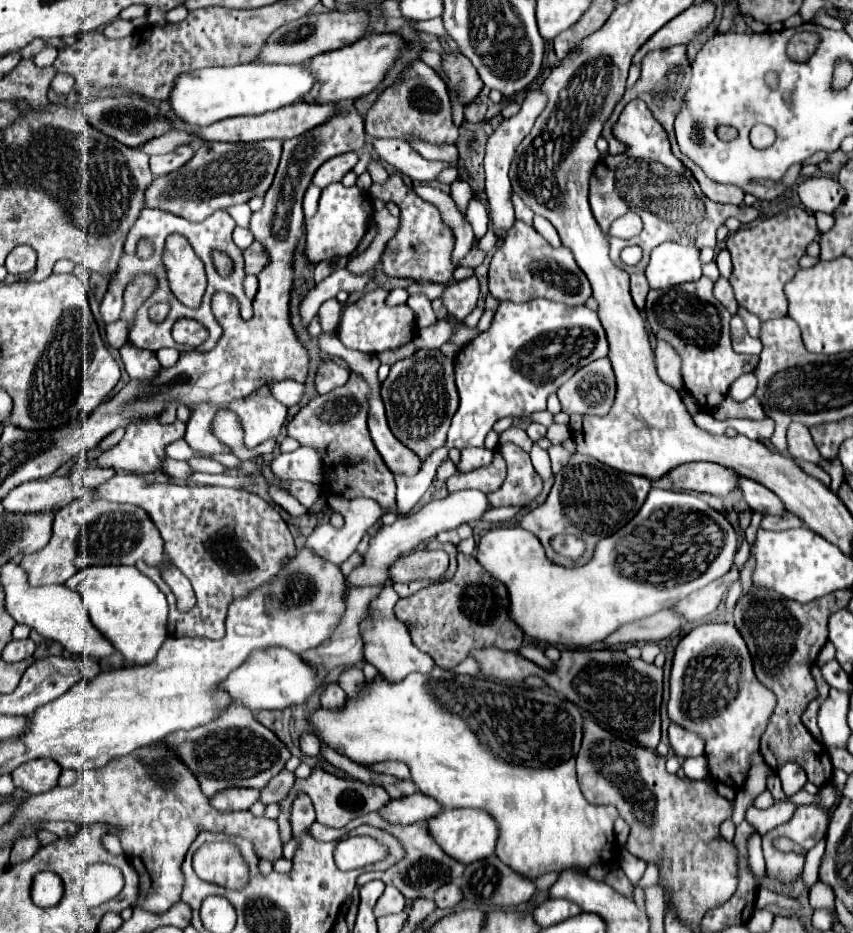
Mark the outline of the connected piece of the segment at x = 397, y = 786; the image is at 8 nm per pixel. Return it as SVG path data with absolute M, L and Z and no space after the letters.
M405 780L405 782L389 784L389 786L385 786L385 790L391 798L403 798L403 796L409 796L415 792L415 784L411 780Z

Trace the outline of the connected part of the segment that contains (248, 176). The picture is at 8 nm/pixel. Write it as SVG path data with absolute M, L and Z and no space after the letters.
M261 140L253 144L205 142L185 168L153 180L145 192L145 206L171 212L189 222L203 222L215 210L243 204L253 196L265 196L279 164L281 144L281 140Z

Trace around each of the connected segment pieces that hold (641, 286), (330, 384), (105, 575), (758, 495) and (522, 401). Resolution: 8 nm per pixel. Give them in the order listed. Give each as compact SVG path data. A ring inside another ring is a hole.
M631 274L631 296L633 296L633 302L639 310L643 310L645 306L645 296L649 292L649 284L645 280L643 274Z
M325 362L319 366L317 376L315 376L315 384L317 384L317 392L319 394L327 394L339 386L345 386L345 382L349 380L351 372L335 362Z
M87 566L71 576L65 586L77 590L89 610L93 626L113 648L133 664L149 664L167 638L169 606L165 594L135 566Z
M741 478L739 480L739 488L743 490L743 496L747 500L747 504L755 510L755 512L763 512L763 514L779 514L785 516L785 506L781 504L781 500L765 486L749 480L749 478Z
M545 298L515 304L505 300L499 304L493 324L481 332L455 356L455 382L459 388L459 408L453 416L445 446L431 452L413 476L395 474L399 514L407 514L431 486L437 468L449 458L451 448L483 446L487 432L499 418L523 418L531 412L547 408L549 394L569 380L579 366L609 354L609 342L597 310L589 306L567 306Z

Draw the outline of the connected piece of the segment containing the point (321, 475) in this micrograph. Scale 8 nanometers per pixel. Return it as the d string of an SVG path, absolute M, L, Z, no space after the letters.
M301 446L291 454L277 454L271 462L271 470L279 480L307 480L313 484L325 482L325 464L317 456L317 450Z

